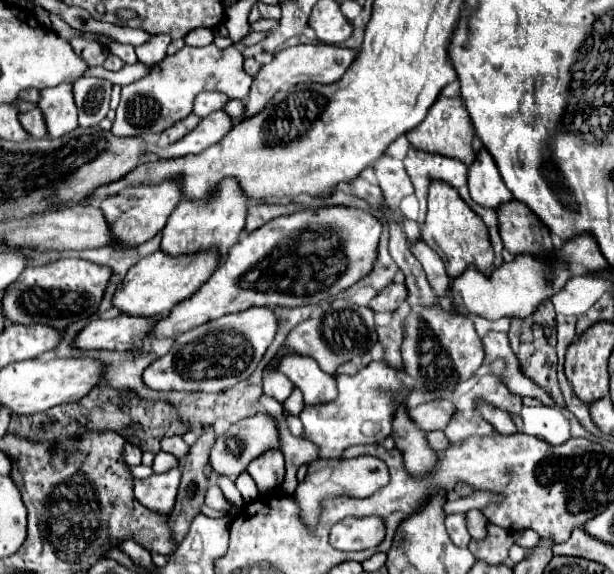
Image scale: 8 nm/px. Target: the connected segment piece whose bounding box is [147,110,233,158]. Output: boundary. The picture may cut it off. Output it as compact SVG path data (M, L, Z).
M217 110L217 112L209 114L207 118L203 118L199 122L199 126L191 134L181 138L179 142L171 144L167 148L149 144L147 152L153 152L159 158L179 158L179 156L187 156L187 154L199 154L207 146L219 142L231 128L233 128L233 118L225 110Z

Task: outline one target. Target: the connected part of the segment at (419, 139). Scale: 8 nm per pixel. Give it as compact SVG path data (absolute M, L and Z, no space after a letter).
M439 96L437 102L429 108L425 120L415 126L413 130L409 130L407 140L411 142L413 148L417 150L425 150L425 152L435 152L435 154L443 154L443 156L451 156L451 158L459 158L465 164L471 164L475 160L475 148L473 148L473 128L469 122L469 114L463 108L459 98L447 98L447 96Z

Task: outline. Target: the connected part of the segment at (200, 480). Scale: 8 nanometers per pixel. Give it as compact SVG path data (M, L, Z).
M203 426L197 444L191 446L189 456L181 464L181 474L183 474L181 486L179 486L175 508L169 514L171 534L177 544L185 538L193 518L199 514L199 510L203 506L203 496L205 496L205 490L209 488L203 468L209 460L209 450L211 450L213 442L215 442L213 426Z

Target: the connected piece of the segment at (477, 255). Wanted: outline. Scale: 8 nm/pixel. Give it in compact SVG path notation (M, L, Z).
M433 182L433 186L429 186L427 204L429 212L421 226L421 236L439 256L443 256L449 278L459 276L471 264L489 276L495 256L489 242L489 232L485 230L485 222L481 222L481 218L477 218L477 214L473 214L469 206L461 202L461 196L451 186L445 186L445 182Z

